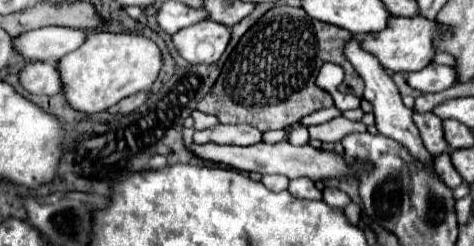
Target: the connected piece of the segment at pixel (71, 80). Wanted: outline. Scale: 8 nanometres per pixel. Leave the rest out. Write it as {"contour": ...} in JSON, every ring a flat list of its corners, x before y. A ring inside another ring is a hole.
{"contour":[[93,32,87,36,83,46,69,52,57,64,65,82,67,102,81,112,101,112,117,104,121,98,149,90,159,76,163,56,159,46,143,34,111,34]]}

